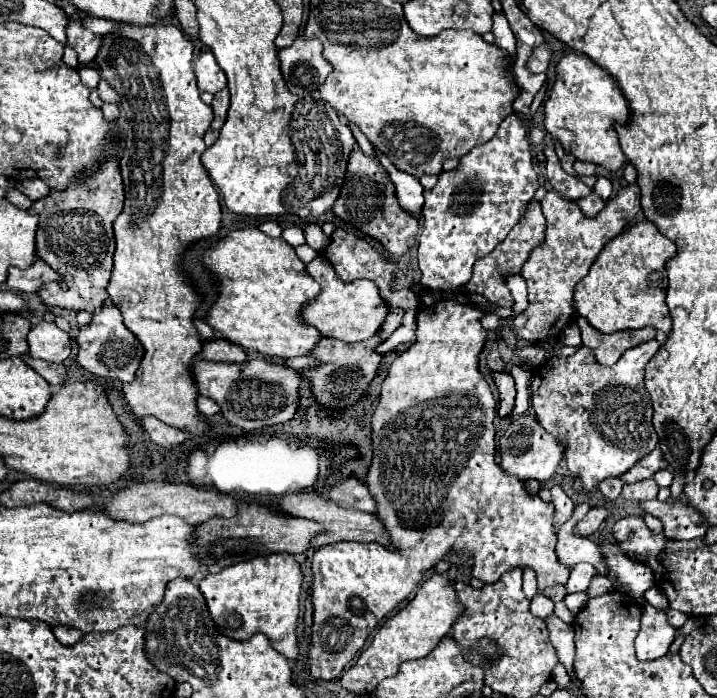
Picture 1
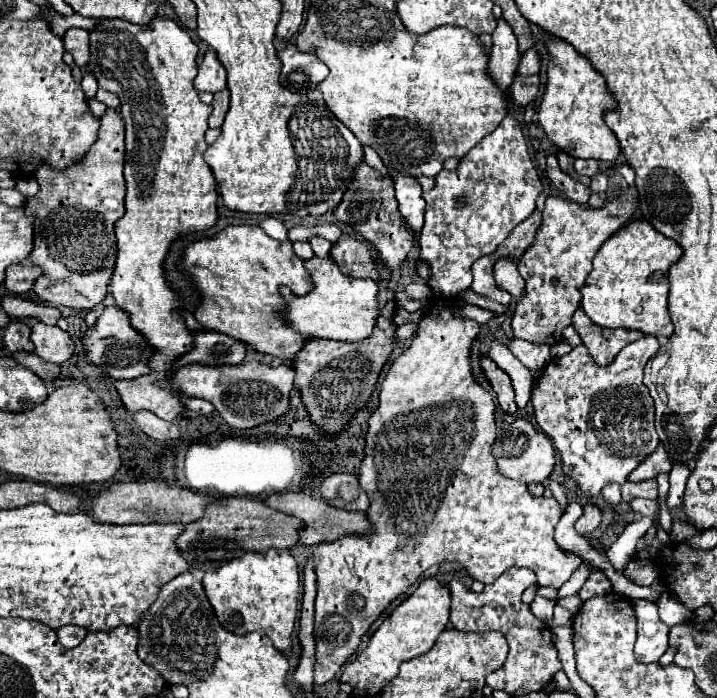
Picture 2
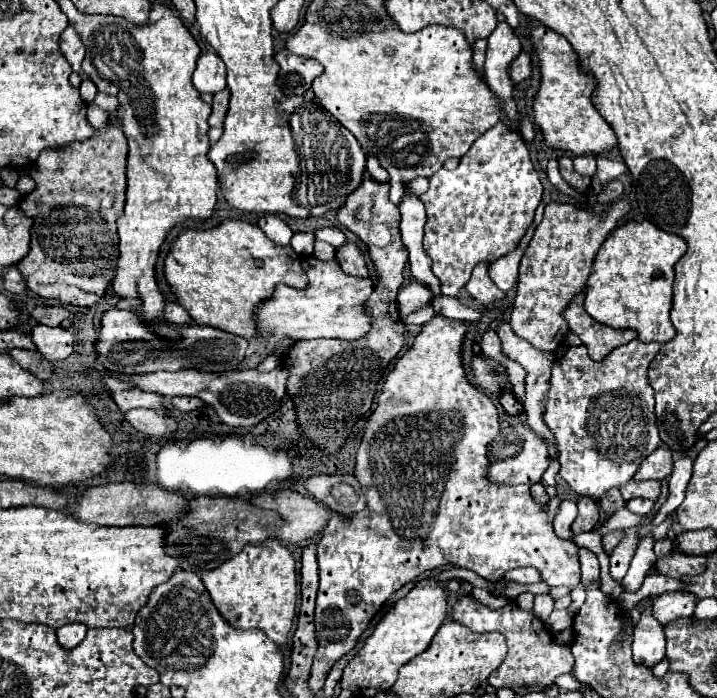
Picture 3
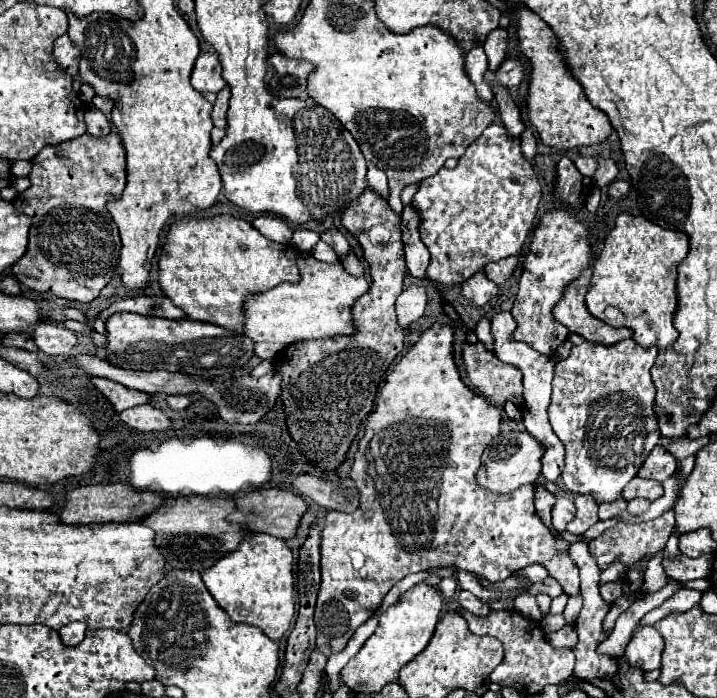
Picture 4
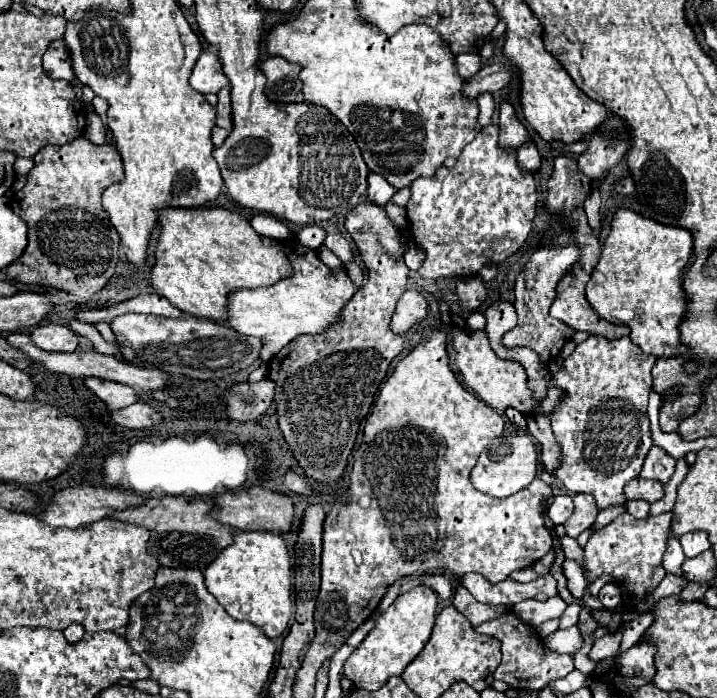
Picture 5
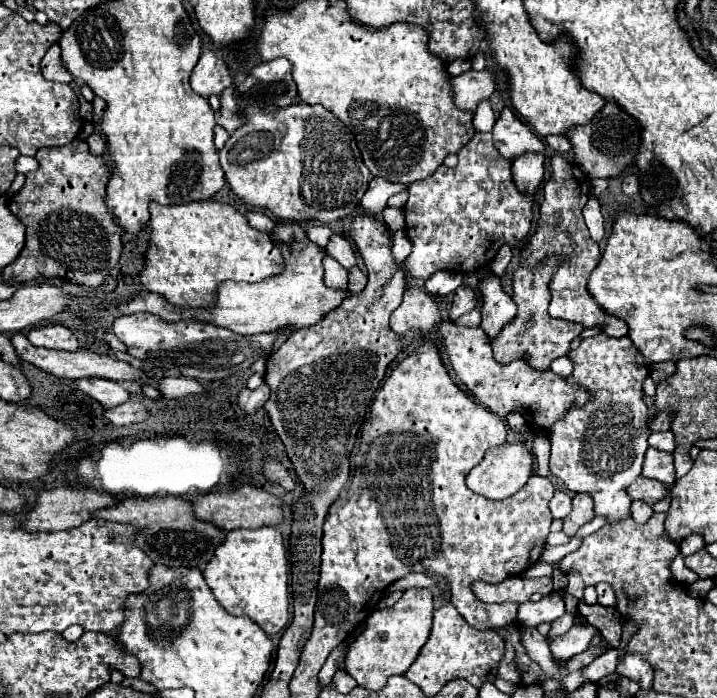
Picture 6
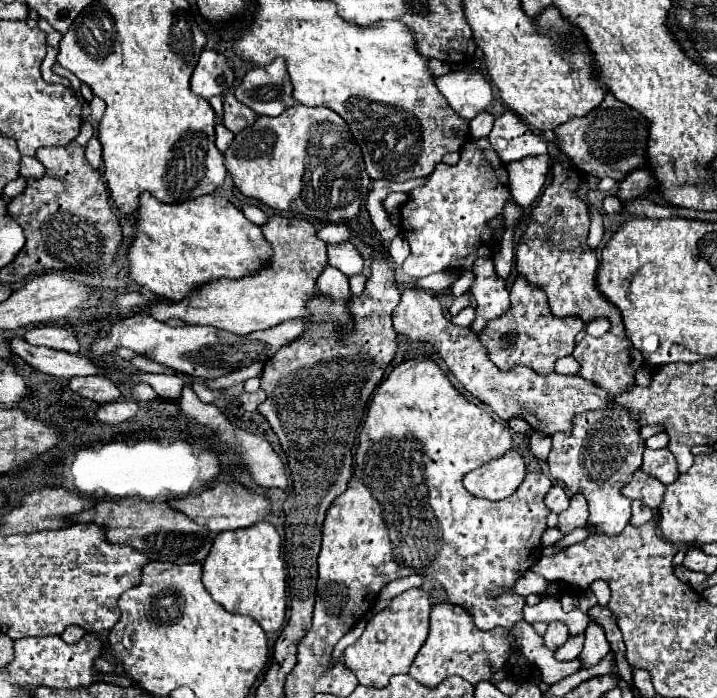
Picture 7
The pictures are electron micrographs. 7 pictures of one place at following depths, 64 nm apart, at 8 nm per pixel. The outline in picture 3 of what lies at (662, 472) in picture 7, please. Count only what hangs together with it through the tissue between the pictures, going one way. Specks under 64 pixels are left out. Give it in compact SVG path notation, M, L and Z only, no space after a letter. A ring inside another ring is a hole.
M660 444L656 448L656 452L652 452L652 456L648 456L640 464L640 472L636 472L634 480L650 480L650 478L664 480L664 478L668 478L672 474L672 466L674 466L674 460L672 460L670 448Z

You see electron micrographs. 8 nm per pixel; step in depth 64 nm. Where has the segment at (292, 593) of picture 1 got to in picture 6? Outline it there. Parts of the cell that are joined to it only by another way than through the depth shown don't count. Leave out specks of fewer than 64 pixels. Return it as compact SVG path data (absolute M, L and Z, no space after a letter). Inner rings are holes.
M274 526L254 530L232 530L218 544L214 558L206 564L204 580L214 598L234 616L252 618L266 634L276 634L288 624L290 589L286 550L282 534Z

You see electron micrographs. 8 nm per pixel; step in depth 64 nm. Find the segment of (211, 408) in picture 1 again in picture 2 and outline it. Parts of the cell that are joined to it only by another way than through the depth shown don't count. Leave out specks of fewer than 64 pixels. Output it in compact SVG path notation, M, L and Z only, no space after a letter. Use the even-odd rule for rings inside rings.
M182 398L182 404L188 412L196 412L196 414L210 414L214 410L214 406L202 398Z

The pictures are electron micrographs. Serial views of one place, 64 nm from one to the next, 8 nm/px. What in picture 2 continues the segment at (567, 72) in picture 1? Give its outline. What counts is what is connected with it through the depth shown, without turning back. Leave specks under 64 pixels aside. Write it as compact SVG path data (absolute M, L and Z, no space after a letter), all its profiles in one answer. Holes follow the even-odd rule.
M546 34L542 42L550 54L550 60L546 70L548 82L538 108L538 122L544 128L548 140L574 158L594 158L612 164L620 152L618 138L606 126L602 116L606 110L614 108L616 102L606 92L604 78L566 40Z

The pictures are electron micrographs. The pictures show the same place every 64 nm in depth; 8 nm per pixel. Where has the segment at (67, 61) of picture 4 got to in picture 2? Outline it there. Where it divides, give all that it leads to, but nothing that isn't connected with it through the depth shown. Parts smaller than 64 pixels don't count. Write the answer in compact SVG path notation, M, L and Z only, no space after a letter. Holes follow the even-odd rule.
M70 28L66 30L66 34L62 36L64 42L64 50L70 52L74 56L74 64L78 68L82 68L88 62L88 32L82 28Z

